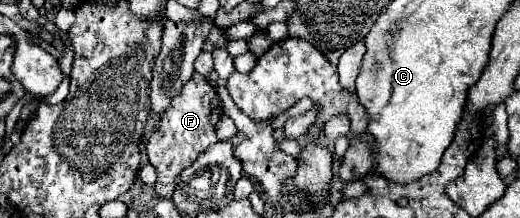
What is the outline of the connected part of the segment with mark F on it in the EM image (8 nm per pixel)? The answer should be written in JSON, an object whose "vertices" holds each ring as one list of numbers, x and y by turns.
{"vertices":[[194,74,192,80,184,84,180,96,176,96,172,104,166,108,166,112,162,114,160,128,150,136,148,146,146,146,148,160,158,172,158,180,154,184,154,190,158,196,170,200,180,172,188,168,192,162,196,162,198,154,204,152,204,148,218,142,214,130,220,120,220,112,222,112,222,102,216,90,208,84,206,78]]}

